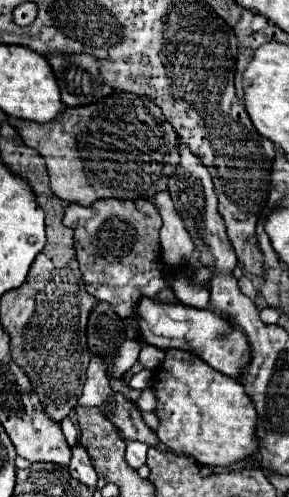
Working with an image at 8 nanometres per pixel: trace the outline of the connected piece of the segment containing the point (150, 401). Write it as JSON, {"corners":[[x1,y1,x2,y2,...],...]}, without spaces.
{"corners":[[151,388,143,390,141,396,139,396,139,400,135,402,135,406,137,406,137,410,141,410,141,412,155,412,155,406,157,406,155,392,153,392]]}

